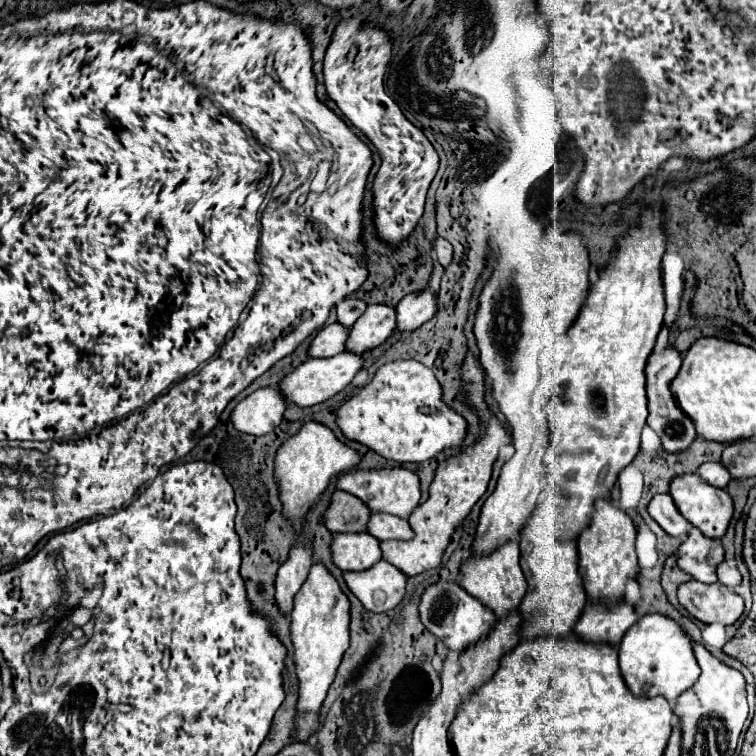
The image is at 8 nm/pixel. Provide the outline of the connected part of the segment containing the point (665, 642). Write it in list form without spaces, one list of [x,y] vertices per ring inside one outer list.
[[[648,613],[638,619],[620,641],[618,653],[622,677],[636,697],[664,697],[674,701],[700,677],[700,667],[692,655],[686,631],[676,621],[658,613]]]

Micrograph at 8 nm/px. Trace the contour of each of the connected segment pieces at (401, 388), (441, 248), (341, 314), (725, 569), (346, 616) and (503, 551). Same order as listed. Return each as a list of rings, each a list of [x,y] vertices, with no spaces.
[[[416,361],[382,365],[358,395],[340,407],[338,425],[348,439],[364,443],[386,459],[398,463],[422,463],[433,459],[444,449],[462,447],[468,435],[464,417],[444,403],[438,379],[428,367]]]
[[[438,237],[438,239],[434,241],[434,251],[436,251],[436,257],[438,257],[440,265],[442,265],[442,267],[448,267],[450,261],[452,261],[452,245],[450,245],[446,239]]]
[[[344,299],[336,309],[338,309],[338,321],[346,327],[352,327],[356,319],[366,311],[366,303],[362,299]]]
[[[724,561],[724,563],[720,563],[720,567],[718,567],[718,581],[724,583],[726,587],[734,589],[736,585],[740,585],[742,575],[740,575],[740,571],[738,571],[736,567],[730,567],[730,565]]]
[[[322,561],[312,563],[306,581],[294,595],[294,609],[290,619],[292,619],[290,631],[294,643],[294,663],[300,681],[300,697],[296,705],[298,707],[296,739],[308,741],[312,733],[316,733],[318,729],[320,705],[326,697],[328,687],[334,681],[342,655],[350,645],[350,601]]]
[[[510,541],[506,545],[502,545],[500,549],[492,551],[486,557],[476,557],[476,559],[468,559],[462,563],[460,571],[462,571],[462,587],[476,597],[482,605],[486,605],[488,609],[492,609],[496,613],[498,619],[504,619],[510,611],[516,611],[518,605],[522,603],[526,591],[528,591],[528,583],[526,577],[520,569],[520,553],[518,553],[518,543]]]

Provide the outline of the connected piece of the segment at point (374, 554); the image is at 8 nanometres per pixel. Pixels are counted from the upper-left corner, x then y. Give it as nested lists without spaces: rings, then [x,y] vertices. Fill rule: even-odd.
[[[338,533],[332,539],[332,557],[342,571],[362,571],[382,559],[380,543],[368,533]]]

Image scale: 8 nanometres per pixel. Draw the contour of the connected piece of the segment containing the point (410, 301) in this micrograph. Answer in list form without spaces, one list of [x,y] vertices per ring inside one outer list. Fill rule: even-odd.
[[[430,289],[416,291],[406,295],[398,305],[398,331],[414,331],[422,327],[426,321],[430,321],[436,315],[436,309],[440,307],[438,295],[434,295]]]

